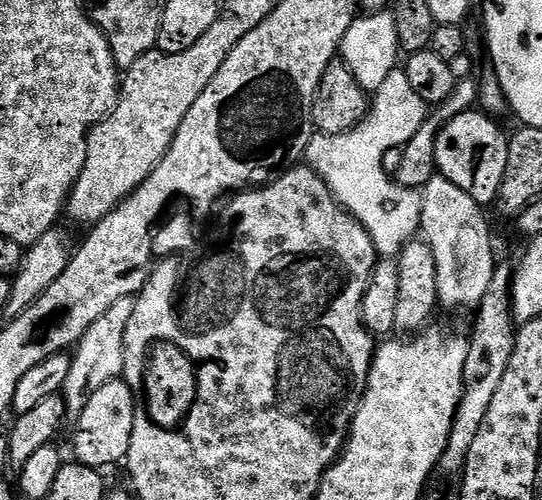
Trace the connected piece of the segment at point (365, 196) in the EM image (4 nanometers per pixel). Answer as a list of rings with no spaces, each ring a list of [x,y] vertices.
[[[399,68],[393,70],[388,80],[384,80],[384,84],[380,84],[378,90],[373,91],[372,105],[367,109],[362,121],[357,122],[351,130],[343,134],[315,133],[306,149],[305,161],[310,169],[322,177],[337,202],[366,229],[368,236],[372,236],[372,244],[377,248],[379,258],[397,259],[407,242],[419,233],[422,225],[421,193],[401,186],[388,173],[384,163],[391,152],[405,146],[408,140],[412,140],[412,136],[416,136],[416,132],[425,124],[427,117],[427,102],[420,100],[420,92],[416,92],[412,84],[408,84],[405,69]]]

